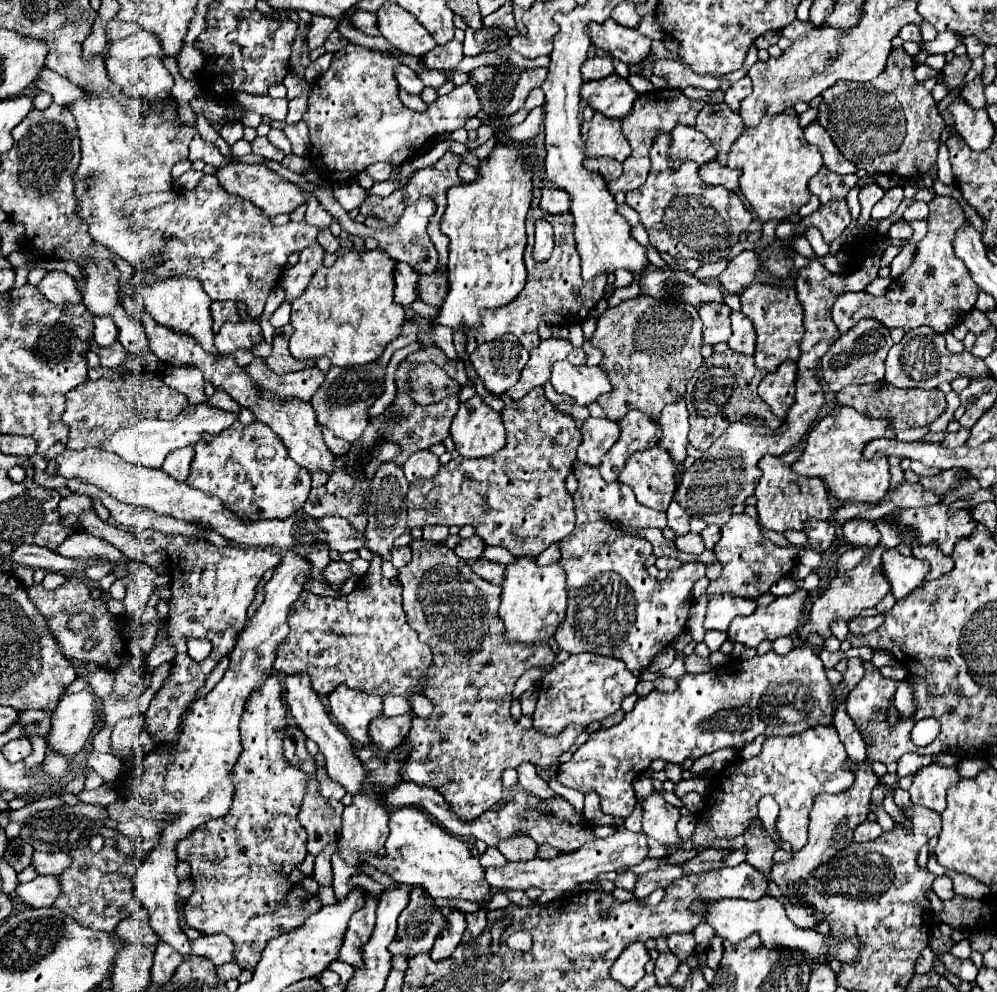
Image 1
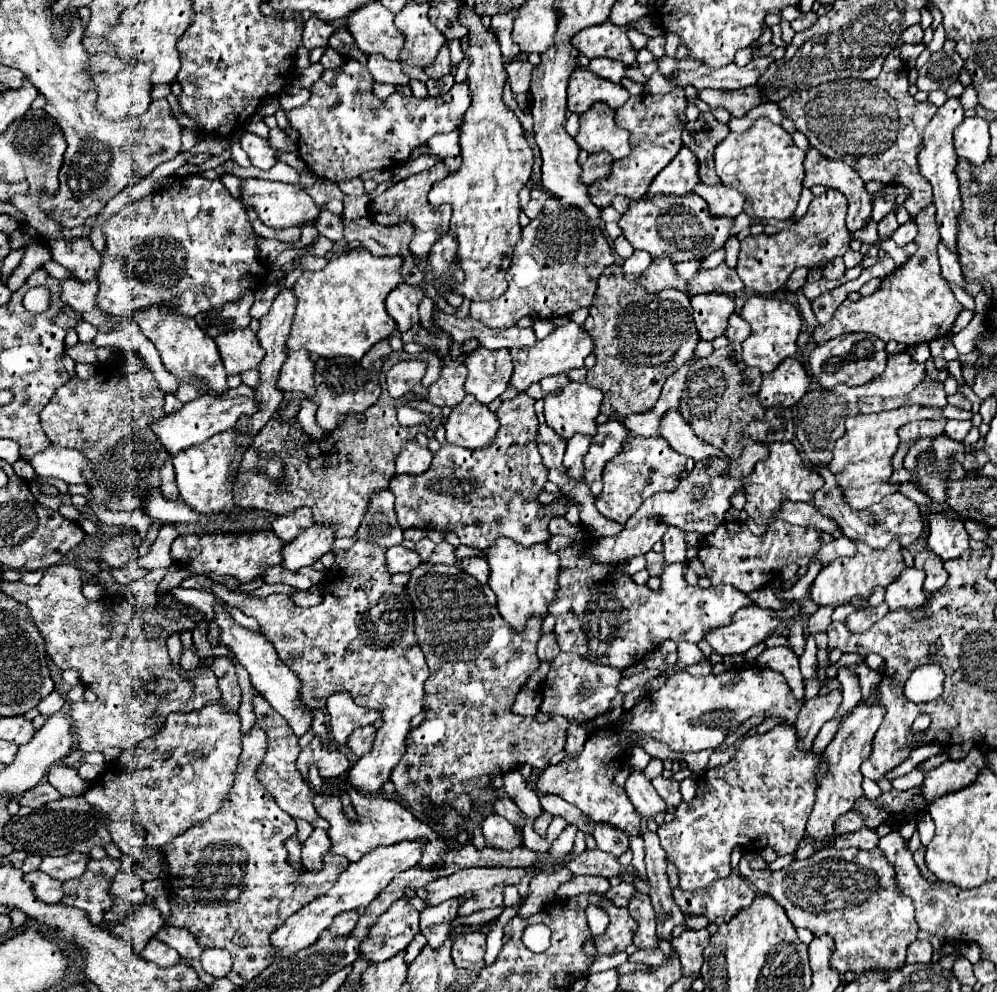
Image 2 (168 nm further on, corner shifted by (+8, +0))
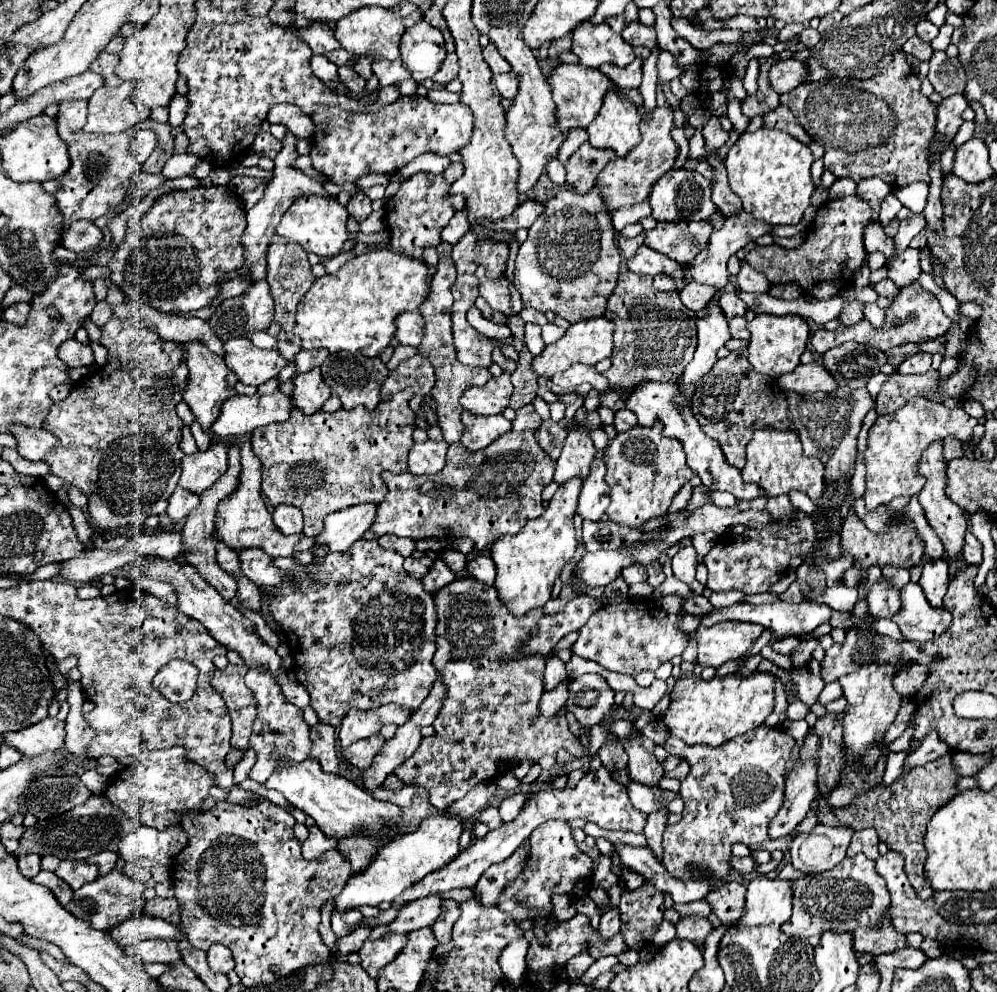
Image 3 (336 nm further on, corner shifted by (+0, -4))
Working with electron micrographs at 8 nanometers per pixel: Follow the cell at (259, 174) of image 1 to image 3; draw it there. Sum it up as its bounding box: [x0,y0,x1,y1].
[275,195,349,259]

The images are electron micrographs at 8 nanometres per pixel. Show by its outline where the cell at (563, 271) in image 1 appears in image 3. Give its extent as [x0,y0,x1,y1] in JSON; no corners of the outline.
[513,189,621,323]

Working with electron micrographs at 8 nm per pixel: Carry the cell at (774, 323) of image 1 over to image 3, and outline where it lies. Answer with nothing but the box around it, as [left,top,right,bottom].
[747,315,809,379]

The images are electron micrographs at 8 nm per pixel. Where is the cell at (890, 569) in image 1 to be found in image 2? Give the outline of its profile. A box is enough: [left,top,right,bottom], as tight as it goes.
[885,567,927,619]

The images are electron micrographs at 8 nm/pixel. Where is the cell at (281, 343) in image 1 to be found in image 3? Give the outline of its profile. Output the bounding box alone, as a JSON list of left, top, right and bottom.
[293,367,329,415]

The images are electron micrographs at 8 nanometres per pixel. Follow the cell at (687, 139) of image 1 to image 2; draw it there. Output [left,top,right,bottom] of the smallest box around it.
[645,147,699,199]

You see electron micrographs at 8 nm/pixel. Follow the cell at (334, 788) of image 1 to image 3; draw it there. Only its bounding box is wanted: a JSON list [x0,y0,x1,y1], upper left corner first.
[311,723,339,773]

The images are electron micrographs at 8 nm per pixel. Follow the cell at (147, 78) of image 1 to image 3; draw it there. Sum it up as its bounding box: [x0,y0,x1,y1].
[85,83,151,133]

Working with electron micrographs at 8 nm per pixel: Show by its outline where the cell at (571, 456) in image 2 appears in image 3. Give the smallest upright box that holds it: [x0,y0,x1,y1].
[491,479,581,617]

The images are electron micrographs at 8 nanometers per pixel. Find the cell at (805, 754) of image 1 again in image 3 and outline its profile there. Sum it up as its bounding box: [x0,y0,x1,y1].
[663,727,799,889]

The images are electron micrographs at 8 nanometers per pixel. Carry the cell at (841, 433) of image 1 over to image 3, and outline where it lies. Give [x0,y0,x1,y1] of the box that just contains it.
[863,399,977,511]

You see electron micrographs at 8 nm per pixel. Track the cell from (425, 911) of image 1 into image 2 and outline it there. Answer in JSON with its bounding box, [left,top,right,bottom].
[359,899,419,963]

